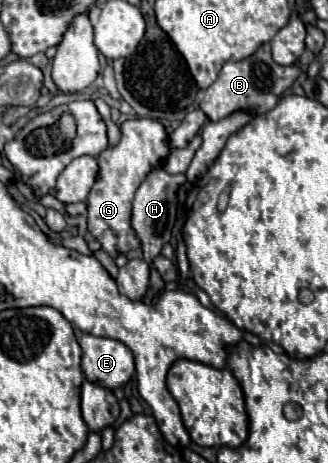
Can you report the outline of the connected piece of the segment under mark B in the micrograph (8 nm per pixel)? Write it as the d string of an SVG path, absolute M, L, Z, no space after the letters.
M262 44L250 58L224 64L216 82L208 90L202 92L200 108L212 122L226 118L228 114L232 114L234 110L240 110L240 108L252 110L256 114L264 114L276 106L280 94L298 78L298 74L300 74L300 68L296 68L296 66L276 64L270 54L270 44Z

